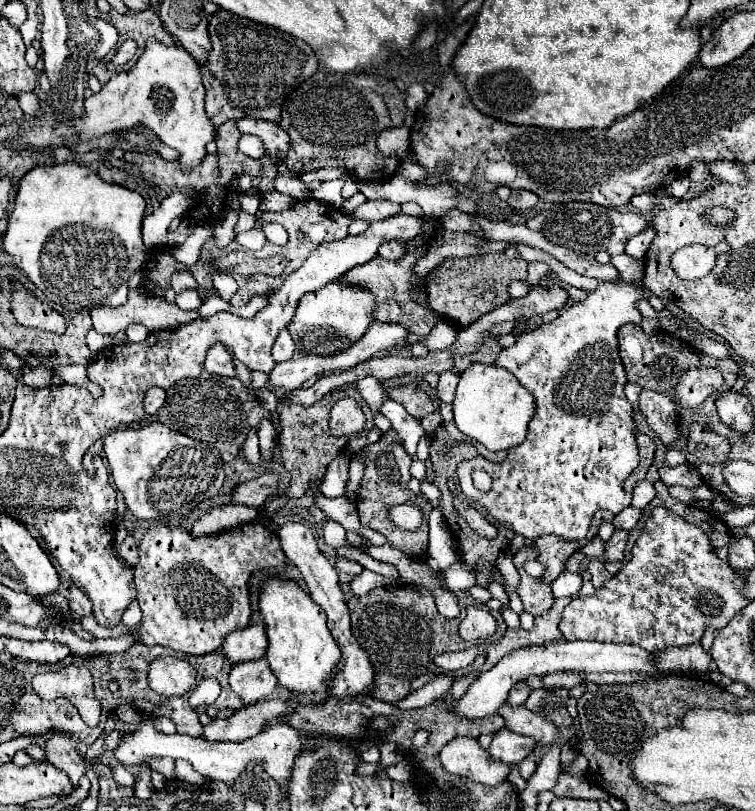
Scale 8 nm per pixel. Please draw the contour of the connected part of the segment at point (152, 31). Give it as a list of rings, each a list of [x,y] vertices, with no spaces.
[[[111,9],[109,13],[103,13],[103,19],[109,21],[119,31],[121,41],[135,39],[137,45],[145,45],[149,37],[155,37],[155,39],[169,39],[169,45],[177,43],[177,39],[173,39],[173,35],[169,35],[169,31],[163,29],[161,19],[153,9],[127,11],[127,13]]]

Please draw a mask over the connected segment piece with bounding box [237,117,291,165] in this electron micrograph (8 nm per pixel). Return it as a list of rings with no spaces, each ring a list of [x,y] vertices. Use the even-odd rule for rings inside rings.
[[[245,117],[245,119],[239,119],[237,121],[237,127],[239,127],[241,133],[257,135],[263,141],[263,147],[265,147],[269,159],[275,165],[281,163],[287,157],[289,147],[291,147],[291,139],[289,139],[289,135],[277,123]]]

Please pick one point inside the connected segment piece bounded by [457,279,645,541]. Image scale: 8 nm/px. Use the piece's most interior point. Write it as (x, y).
(581, 445)

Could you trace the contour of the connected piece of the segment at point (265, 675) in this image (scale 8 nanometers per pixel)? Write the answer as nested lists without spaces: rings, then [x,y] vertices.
[[[257,659],[257,661],[235,663],[229,683],[231,683],[231,689],[241,697],[241,701],[245,705],[251,705],[255,701],[269,699],[269,695],[277,685],[277,679],[269,669],[267,661]]]

